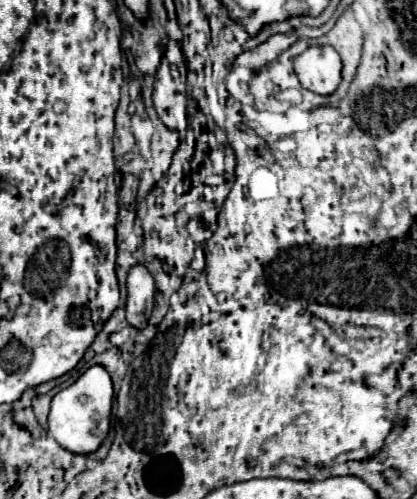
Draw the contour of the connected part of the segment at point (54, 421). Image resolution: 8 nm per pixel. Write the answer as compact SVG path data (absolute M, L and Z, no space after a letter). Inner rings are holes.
M90 366L72 386L60 390L50 404L48 434L66 450L74 454L94 452L108 434L112 410L112 380L104 366Z

